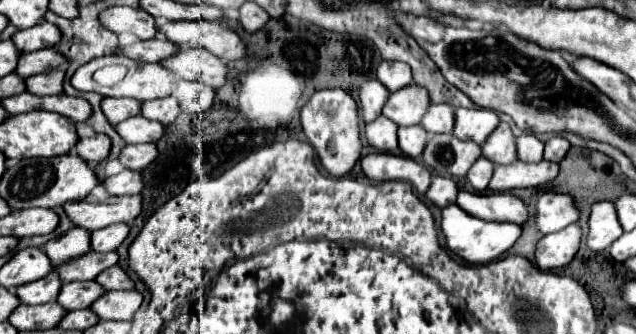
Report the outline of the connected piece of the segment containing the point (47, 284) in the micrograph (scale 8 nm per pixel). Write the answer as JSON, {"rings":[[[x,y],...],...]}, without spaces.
{"rings":[[[49,273],[47,277],[21,285],[17,289],[17,297],[21,299],[21,303],[25,305],[43,305],[43,303],[51,303],[57,299],[59,291],[61,291],[63,281],[59,279],[57,273]]]}

